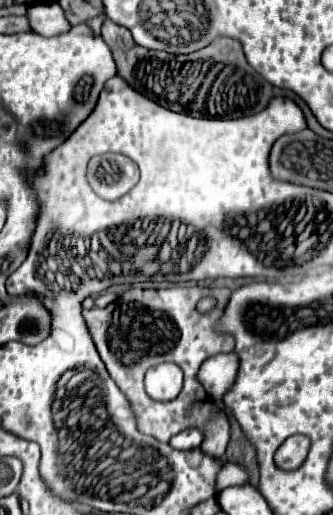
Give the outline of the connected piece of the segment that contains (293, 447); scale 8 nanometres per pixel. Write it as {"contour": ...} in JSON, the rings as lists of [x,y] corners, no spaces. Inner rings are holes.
{"contour":[[[301,435],[289,437],[275,453],[274,459],[277,466],[283,471],[297,469],[307,459],[307,447],[309,447],[307,437],[301,437]]]}

